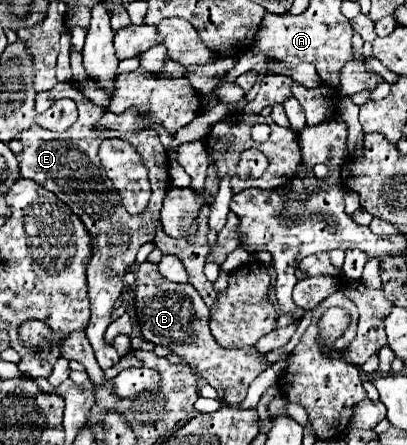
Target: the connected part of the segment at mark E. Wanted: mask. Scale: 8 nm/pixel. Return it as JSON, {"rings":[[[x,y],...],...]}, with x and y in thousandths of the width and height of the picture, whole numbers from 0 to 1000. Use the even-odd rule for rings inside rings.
{"rings":[[[143,184],[133,198],[93,209],[86,231],[120,231],[123,236],[128,227],[160,218],[182,225],[192,247],[197,247],[197,265],[157,297],[123,297],[123,292],[98,288],[93,279],[59,292],[49,301],[59,333],[44,346],[44,369],[49,369],[54,396],[88,404],[108,422],[128,427],[152,454],[162,454],[182,472],[182,481],[192,481],[201,490],[221,530],[231,535],[231,571],[226,571],[226,584],[216,589],[216,665],[221,665],[226,710],[221,710],[221,724],[216,724],[206,746],[211,746],[221,778],[231,782],[231,796],[236,796],[246,827],[260,831],[260,827],[280,822],[295,809],[295,800],[280,787],[280,778],[256,764],[256,746],[260,746],[260,733],[275,724],[280,683],[295,670],[295,656],[305,652],[300,620],[334,589],[339,557],[349,548],[378,539],[383,490],[393,481],[398,449],[403,449],[408,427],[413,427],[408,413],[418,409],[413,351],[408,351],[403,328],[393,324],[383,292],[359,288],[359,292],[344,292],[334,301],[290,301],[285,292],[241,292],[236,279],[251,265],[256,243],[221,229],[177,184]],[[256,310],[310,310],[314,319],[324,319],[339,333],[339,342],[349,346],[349,360],[369,382],[364,400],[369,400],[369,413],[373,413],[378,463],[364,463],[339,485],[324,485],[305,472],[305,463],[295,458],[295,449],[285,440],[275,409],[260,400],[260,387],[246,373],[246,355],[236,355],[241,328]]]}

